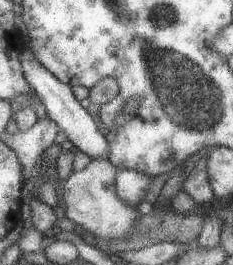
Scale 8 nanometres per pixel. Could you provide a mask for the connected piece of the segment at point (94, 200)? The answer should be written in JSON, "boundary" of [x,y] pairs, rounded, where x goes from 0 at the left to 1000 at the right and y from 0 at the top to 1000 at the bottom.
{"boundary":[[[386,604],[373,634],[309,649],[270,694],[279,796],[266,800],[313,845],[356,860],[378,883],[442,906],[528,906],[597,830],[592,777],[536,770],[494,725],[494,664],[506,638],[459,604]]]}

